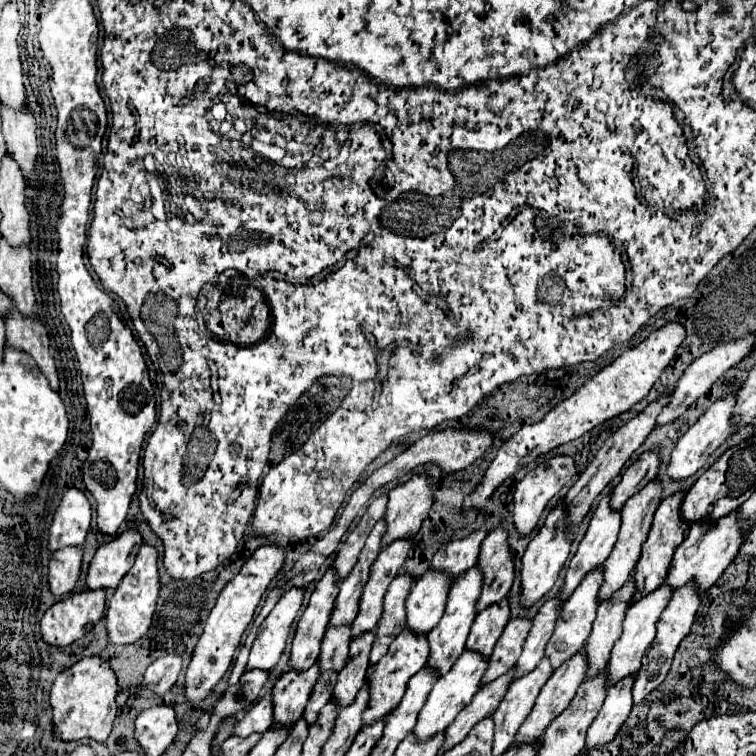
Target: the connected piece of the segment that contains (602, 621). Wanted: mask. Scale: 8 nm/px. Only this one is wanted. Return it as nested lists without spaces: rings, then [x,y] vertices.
[[[631,575],[627,585],[613,593],[607,601],[603,601],[597,609],[597,619],[593,623],[593,631],[585,641],[589,655],[589,673],[593,677],[607,665],[607,657],[611,655],[611,645],[619,639],[619,629],[623,629],[623,617],[631,605],[631,597],[635,595],[635,577]]]

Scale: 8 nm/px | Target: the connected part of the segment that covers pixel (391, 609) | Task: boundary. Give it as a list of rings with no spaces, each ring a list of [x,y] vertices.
[[[403,571],[389,585],[387,595],[385,595],[385,605],[383,605],[383,617],[377,623],[377,637],[371,649],[371,665],[375,665],[375,661],[379,661],[383,653],[387,653],[391,641],[395,641],[395,637],[405,629],[407,625],[405,601],[415,581],[417,581],[415,575]]]

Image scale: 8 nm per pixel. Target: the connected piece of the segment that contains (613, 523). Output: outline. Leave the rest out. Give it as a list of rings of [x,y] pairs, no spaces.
[[[609,493],[597,505],[589,529],[583,541],[579,543],[575,557],[569,563],[565,585],[563,585],[563,597],[569,597],[575,591],[575,587],[581,583],[587,571],[603,565],[603,561],[609,557],[617,541],[619,525],[621,525],[621,513],[617,509],[611,509],[611,493]]]

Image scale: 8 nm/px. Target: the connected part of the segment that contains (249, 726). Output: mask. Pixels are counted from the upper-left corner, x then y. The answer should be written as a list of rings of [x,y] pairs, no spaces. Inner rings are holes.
[[[271,695],[263,697],[255,707],[251,707],[245,717],[237,723],[235,735],[247,737],[251,733],[265,733],[273,725],[273,701]]]

